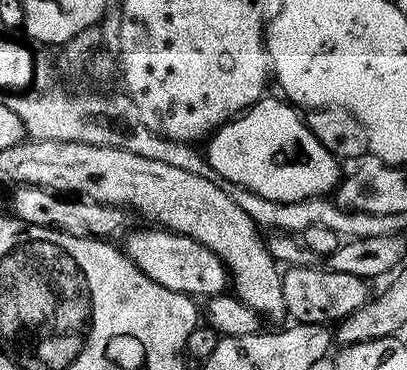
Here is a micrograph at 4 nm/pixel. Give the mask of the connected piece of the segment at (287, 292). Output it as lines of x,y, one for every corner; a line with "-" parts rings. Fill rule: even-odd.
309,263
307,265
294,265
283,270
282,276
284,282
282,283
282,295
284,296
284,307
287,316
292,316
291,319
295,324
308,325
320,324
329,327
336,327
336,324
347,322
350,315
354,315
360,309
366,307
370,300
368,294
369,282
365,278
358,275
342,275
335,273
334,270
327,267
315,269
315,264

